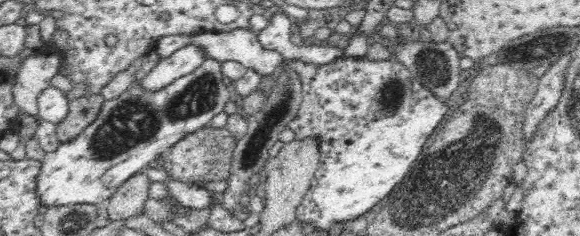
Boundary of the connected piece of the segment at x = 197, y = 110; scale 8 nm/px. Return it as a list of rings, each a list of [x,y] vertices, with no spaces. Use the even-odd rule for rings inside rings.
[[[212,60],[199,66],[191,74],[181,76],[159,92],[148,92],[135,82],[121,96],[105,101],[99,116],[76,138],[61,143],[53,152],[45,153],[38,185],[35,186],[35,193],[41,199],[41,205],[46,205],[48,208],[72,204],[101,205],[101,202],[115,194],[119,186],[131,176],[158,164],[171,145],[197,129],[206,127],[214,116],[224,112],[226,104],[233,97],[227,90],[228,81],[223,77],[221,68],[221,62]]]

